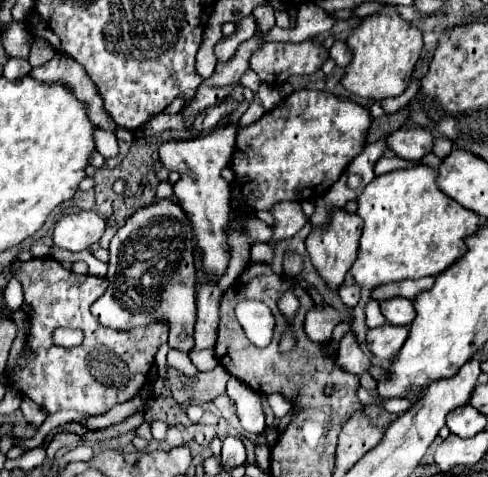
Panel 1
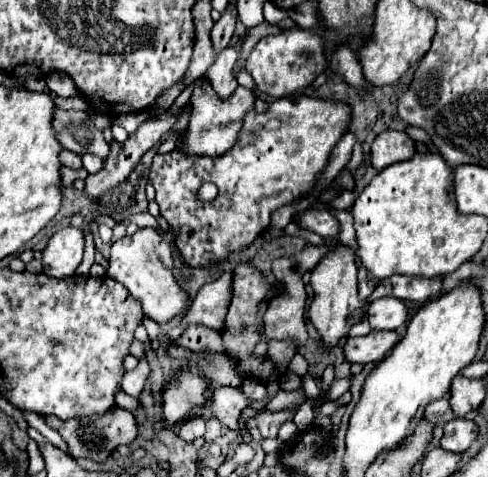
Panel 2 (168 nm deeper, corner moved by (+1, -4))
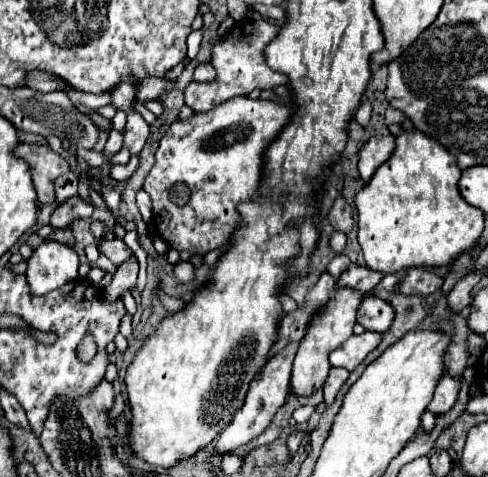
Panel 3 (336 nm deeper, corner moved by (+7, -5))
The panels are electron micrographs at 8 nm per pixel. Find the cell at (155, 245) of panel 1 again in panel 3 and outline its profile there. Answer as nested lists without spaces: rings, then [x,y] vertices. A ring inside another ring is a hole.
[[[115,238],[115,240],[103,240],[99,246],[99,252],[101,254],[105,254],[111,262],[115,262],[115,264],[121,264],[121,262],[125,262],[125,258],[129,258],[131,256],[131,250],[129,250],[129,246],[123,242],[123,240],[119,240],[119,238]]]

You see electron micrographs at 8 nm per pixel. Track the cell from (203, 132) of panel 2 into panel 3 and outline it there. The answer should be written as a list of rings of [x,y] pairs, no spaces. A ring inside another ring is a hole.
[[[243,18],[239,20],[229,36],[225,40],[219,40],[213,44],[211,48],[211,64],[217,70],[217,76],[213,82],[205,82],[205,84],[189,84],[185,90],[185,104],[191,106],[195,112],[207,112],[213,106],[227,102],[233,96],[243,96],[253,92],[255,88],[259,90],[271,90],[273,86],[279,84],[287,84],[287,76],[273,72],[263,56],[265,46],[277,36],[279,26],[271,24],[267,20],[251,20],[251,18]]]

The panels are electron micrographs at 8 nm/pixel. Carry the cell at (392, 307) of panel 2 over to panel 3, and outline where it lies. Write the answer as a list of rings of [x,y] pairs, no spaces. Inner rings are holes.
[[[367,296],[361,300],[359,308],[357,308],[357,322],[371,332],[387,332],[391,322],[393,322],[393,308],[389,306],[389,302],[375,298],[375,296]]]

